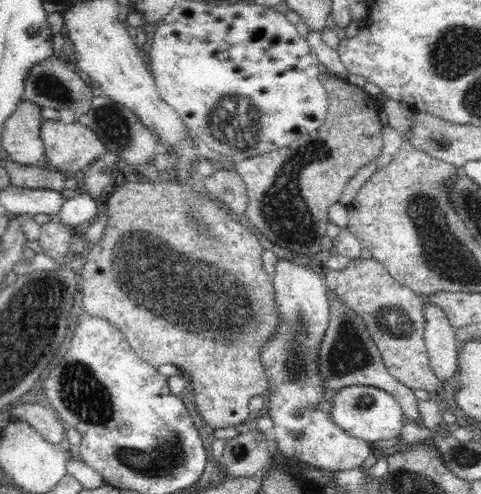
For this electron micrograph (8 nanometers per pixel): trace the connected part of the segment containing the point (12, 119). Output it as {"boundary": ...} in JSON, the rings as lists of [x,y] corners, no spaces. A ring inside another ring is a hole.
{"boundary":[[[21,100],[2,126],[1,149],[8,159],[20,165],[36,165],[44,159],[40,107]]]}

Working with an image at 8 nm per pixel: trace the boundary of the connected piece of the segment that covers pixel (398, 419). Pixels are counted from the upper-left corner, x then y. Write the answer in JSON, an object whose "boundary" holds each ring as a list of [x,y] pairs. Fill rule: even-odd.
{"boundary":[[[346,386],[336,392],[330,400],[332,406],[326,415],[338,425],[342,431],[349,433],[354,439],[362,439],[372,443],[376,440],[390,440],[398,437],[405,422],[403,410],[399,402],[389,393],[374,386]]]}

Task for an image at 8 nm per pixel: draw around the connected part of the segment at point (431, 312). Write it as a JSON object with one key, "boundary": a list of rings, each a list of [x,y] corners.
{"boundary":[[[429,304],[425,307],[425,327],[423,332],[429,365],[438,380],[456,378],[456,344],[454,329],[441,307]]]}

